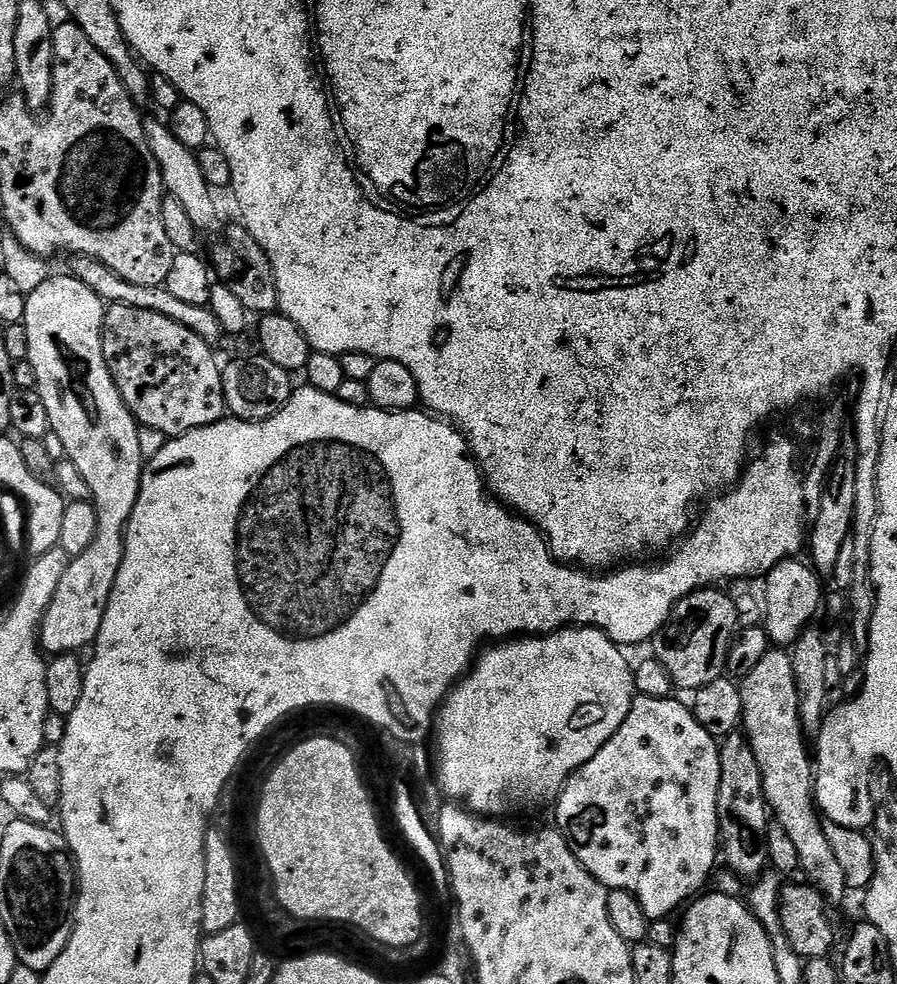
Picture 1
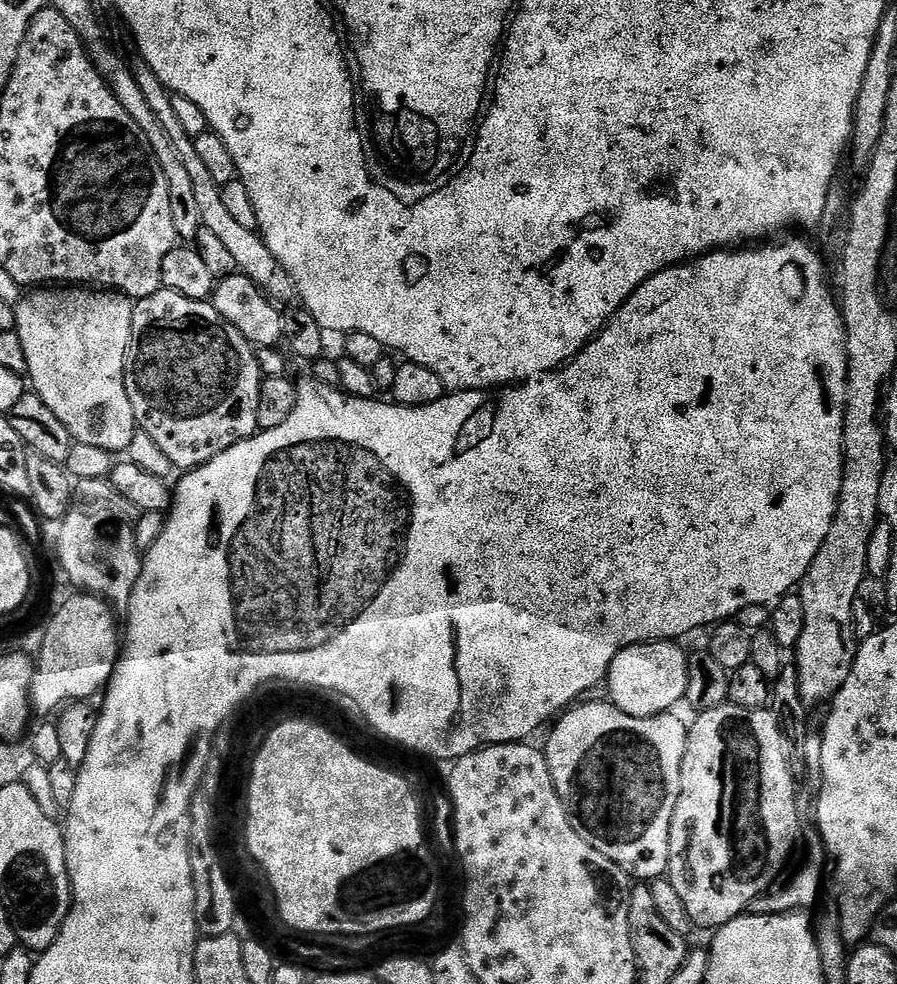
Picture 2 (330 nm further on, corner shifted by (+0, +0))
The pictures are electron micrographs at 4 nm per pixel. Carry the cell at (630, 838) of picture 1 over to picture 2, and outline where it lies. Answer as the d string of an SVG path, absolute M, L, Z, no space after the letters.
M611 702L584 703L569 707L551 725L548 745L543 745L554 786L573 826L586 842L590 842L590 846L594 846L594 850L606 854L606 858L610 858L630 878L640 882L659 880L668 870L670 828L674 808L678 806L678 794L682 790L682 762L686 758L689 725L683 724L672 712L634 718L618 710Z

